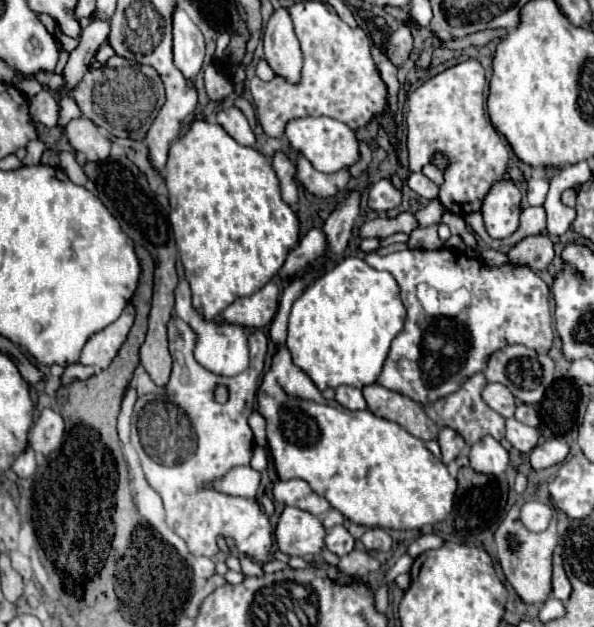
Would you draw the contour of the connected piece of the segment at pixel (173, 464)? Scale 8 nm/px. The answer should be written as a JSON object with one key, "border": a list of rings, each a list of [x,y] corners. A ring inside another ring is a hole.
{"border":[[[172,318],[168,322],[168,340],[170,340],[170,352],[174,358],[172,366],[172,376],[166,386],[158,386],[150,380],[146,372],[138,376],[138,400],[134,406],[132,414],[132,432],[130,432],[130,442],[138,454],[142,472],[146,476],[146,482],[160,494],[166,510],[166,524],[186,542],[188,550],[198,556],[208,556],[212,558],[218,552],[216,538],[234,538],[236,548],[250,556],[256,562],[266,562],[272,546],[272,526],[262,512],[260,504],[256,500],[246,500],[246,498],[234,498],[226,496],[220,492],[204,490],[202,484],[224,476],[230,468],[234,466],[246,466],[252,458],[252,448],[254,448],[254,436],[248,426],[248,416],[254,412],[254,402],[256,402],[256,390],[258,390],[258,376],[264,370],[264,360],[268,352],[268,338],[260,332],[254,330],[248,336],[248,346],[250,346],[250,368],[244,370],[242,374],[234,378],[224,378],[216,376],[208,370],[204,370],[196,360],[194,360],[194,346],[196,346],[196,332],[184,320]],[[218,384],[226,384],[228,388],[228,400],[224,404],[214,400],[214,390]]]}

